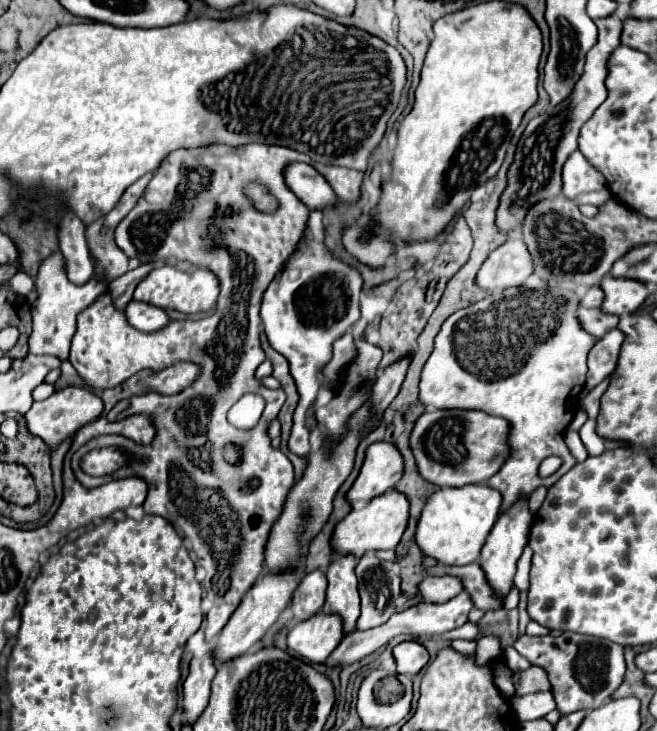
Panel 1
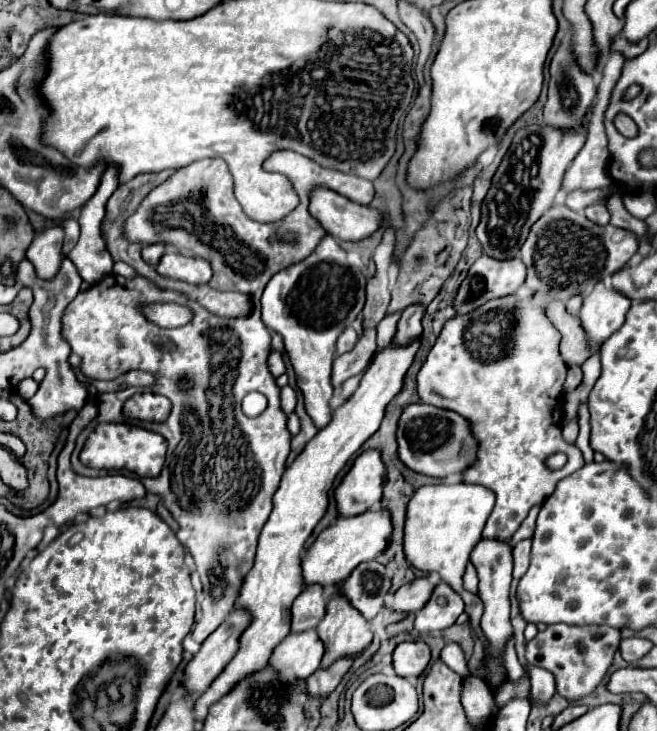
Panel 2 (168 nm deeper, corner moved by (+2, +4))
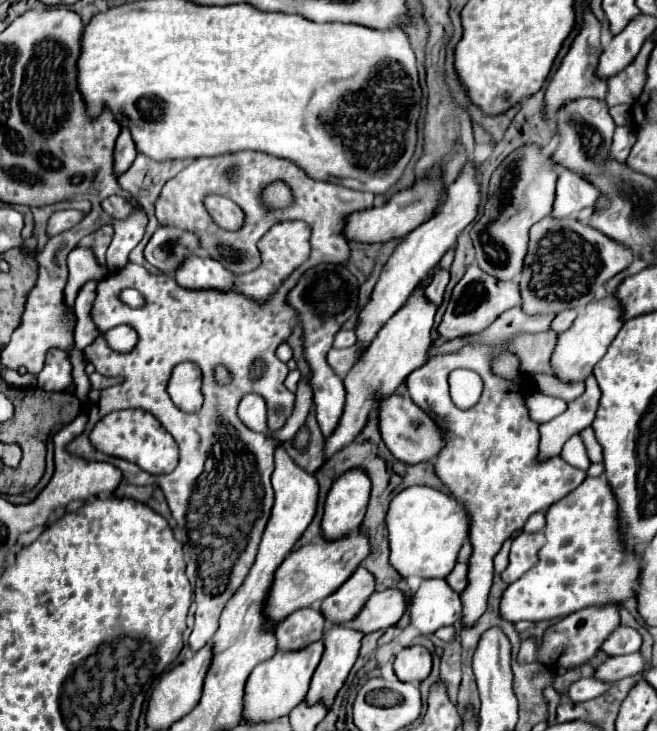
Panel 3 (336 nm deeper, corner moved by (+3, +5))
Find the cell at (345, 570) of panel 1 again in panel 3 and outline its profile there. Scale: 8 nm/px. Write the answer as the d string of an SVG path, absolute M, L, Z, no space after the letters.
M346 624L332 628L324 636L324 654L314 672L310 690L306 694L306 704L314 706L318 702L326 704L326 710L334 704L338 690L344 686L360 650L362 634L346 628Z

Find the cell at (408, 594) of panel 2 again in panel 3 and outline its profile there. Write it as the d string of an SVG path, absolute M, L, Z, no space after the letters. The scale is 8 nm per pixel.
M390 588L378 594L372 594L366 600L366 606L360 610L358 618L350 622L350 626L362 634L372 634L376 630L386 630L394 626L404 610L408 608L404 594L398 588Z

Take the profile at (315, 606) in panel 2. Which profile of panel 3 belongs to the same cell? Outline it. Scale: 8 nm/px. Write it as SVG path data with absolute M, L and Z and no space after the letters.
M302 608L278 624L278 650L302 650L310 642L322 640L322 628L324 616L314 608Z

